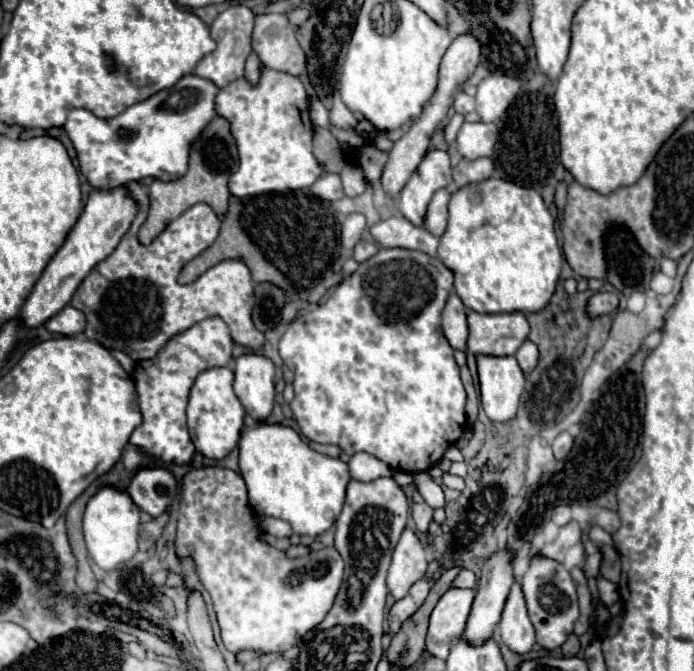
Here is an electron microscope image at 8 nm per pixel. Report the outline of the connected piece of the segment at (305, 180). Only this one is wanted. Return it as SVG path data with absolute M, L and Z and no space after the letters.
M262 66L260 80L256 84L250 84L246 78L234 80L226 88L220 88L214 106L216 106L216 114L224 116L232 124L232 134L236 136L236 144L240 152L240 168L230 176L228 182L230 194L244 198L244 196L258 196L268 192L310 188L324 174L324 166L312 154L312 122L308 116L308 98L302 82L296 76L288 76L284 72L276 72Z

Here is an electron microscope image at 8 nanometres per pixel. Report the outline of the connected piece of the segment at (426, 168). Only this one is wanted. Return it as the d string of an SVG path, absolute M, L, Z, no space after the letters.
M442 150L426 154L398 194L398 212L414 226L422 226L432 194L450 184L452 168L448 154Z

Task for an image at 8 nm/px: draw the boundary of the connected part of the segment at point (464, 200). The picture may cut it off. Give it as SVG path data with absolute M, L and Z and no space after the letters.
M492 178L484 180L484 184L468 184L456 190L450 198L448 212L448 228L440 238L438 258L448 270L454 272L454 290L466 308L480 314L528 314L540 312L550 302L564 258L558 246L554 218L536 190Z

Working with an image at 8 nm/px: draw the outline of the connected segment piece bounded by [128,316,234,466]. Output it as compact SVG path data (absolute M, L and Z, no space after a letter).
M212 316L190 326L186 332L180 332L174 338L170 338L154 358L138 362L134 366L132 380L136 384L138 404L144 422L130 434L128 442L146 450L150 456L166 464L190 464L196 452L186 426L186 404L190 388L200 372L214 366L230 366L232 346L234 342L230 338L226 322L220 316Z

